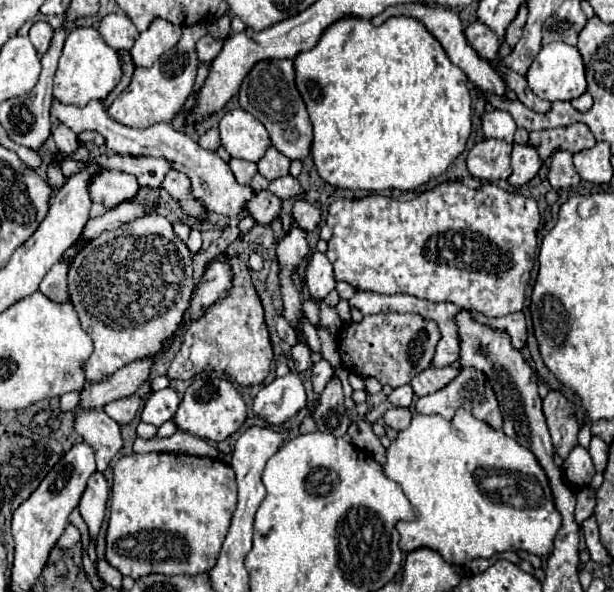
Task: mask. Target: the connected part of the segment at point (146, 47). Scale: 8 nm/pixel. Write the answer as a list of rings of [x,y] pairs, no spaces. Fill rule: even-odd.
[[[155,19],[151,27],[137,37],[131,49],[135,65],[137,67],[153,65],[165,53],[165,49],[171,49],[179,41],[179,37],[181,37],[181,27],[163,19]]]

